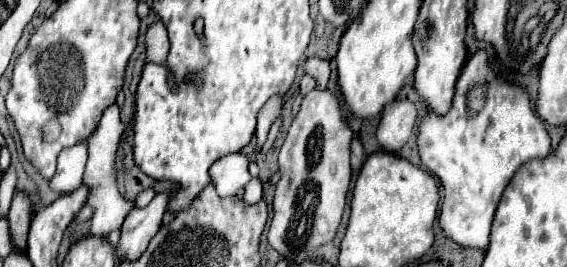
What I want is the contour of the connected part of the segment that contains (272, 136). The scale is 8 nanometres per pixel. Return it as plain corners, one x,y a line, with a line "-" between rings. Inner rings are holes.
279,117
276,119
276,121
272,124
270,130
269,130
269,133
268,133
268,136
267,136
267,140
266,142
264,143
261,151
262,152
266,152
266,151
269,151
271,149
271,147
273,146
277,136
278,136
278,133
281,129
281,126
282,126
282,118

